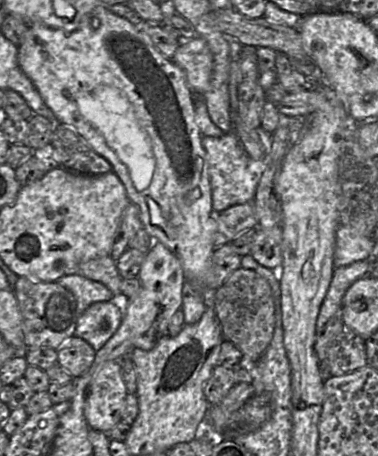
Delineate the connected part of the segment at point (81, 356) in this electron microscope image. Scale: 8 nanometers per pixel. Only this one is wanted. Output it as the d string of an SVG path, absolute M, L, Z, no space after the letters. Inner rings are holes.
M75 335L58 348L58 363L73 377L84 374L92 365L97 351L84 339Z

